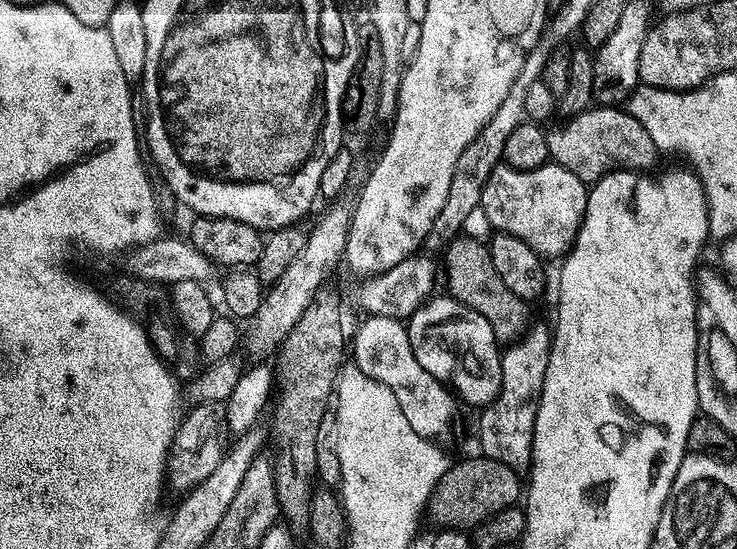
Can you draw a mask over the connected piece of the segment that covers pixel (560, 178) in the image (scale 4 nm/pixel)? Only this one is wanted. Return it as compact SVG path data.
M551 162L538 166L538 170L514 170L509 164L499 163L486 178L480 195L479 211L483 212L484 219L491 222L493 229L506 234L514 234L514 238L522 238L526 246L530 246L542 258L548 256L563 257L576 240L580 223L584 220L584 210L588 201L589 185L580 181L570 170L561 164Z

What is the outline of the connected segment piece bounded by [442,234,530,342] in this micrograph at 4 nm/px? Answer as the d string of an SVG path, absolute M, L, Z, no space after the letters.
M461 234L443 249L444 280L448 283L447 295L468 308L473 308L494 330L497 341L511 342L525 331L529 321L529 305L513 294L498 278L498 270L494 270L494 262L490 258L490 250L483 239Z

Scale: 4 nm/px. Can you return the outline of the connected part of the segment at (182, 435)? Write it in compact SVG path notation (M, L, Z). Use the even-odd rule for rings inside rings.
M225 401L202 402L189 409L180 421L172 449L168 452L166 465L166 476L171 487L173 484L176 488L184 488L183 490L191 490L206 478L210 478L210 474L214 474L214 470L218 467L218 462L222 462L230 443L228 410Z

